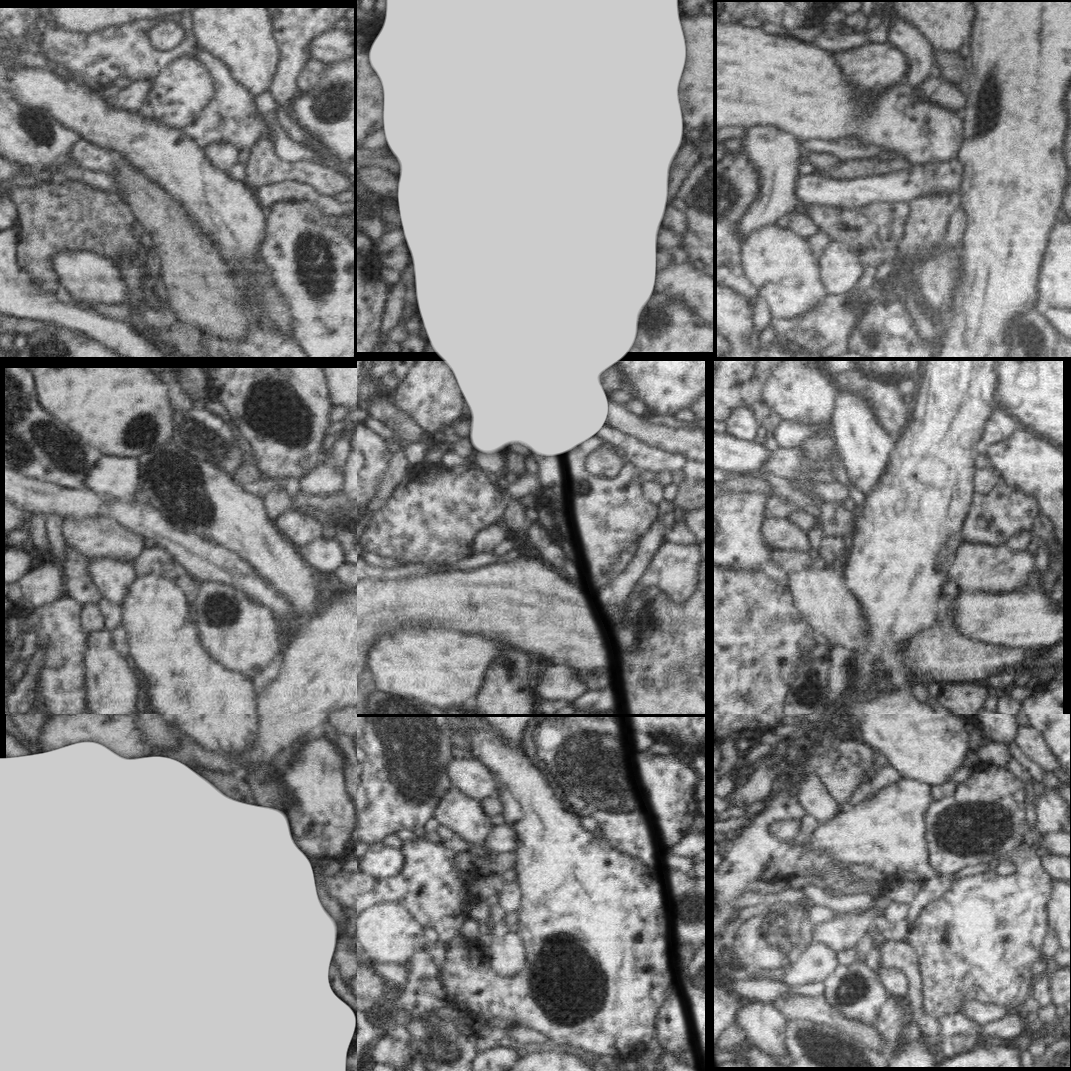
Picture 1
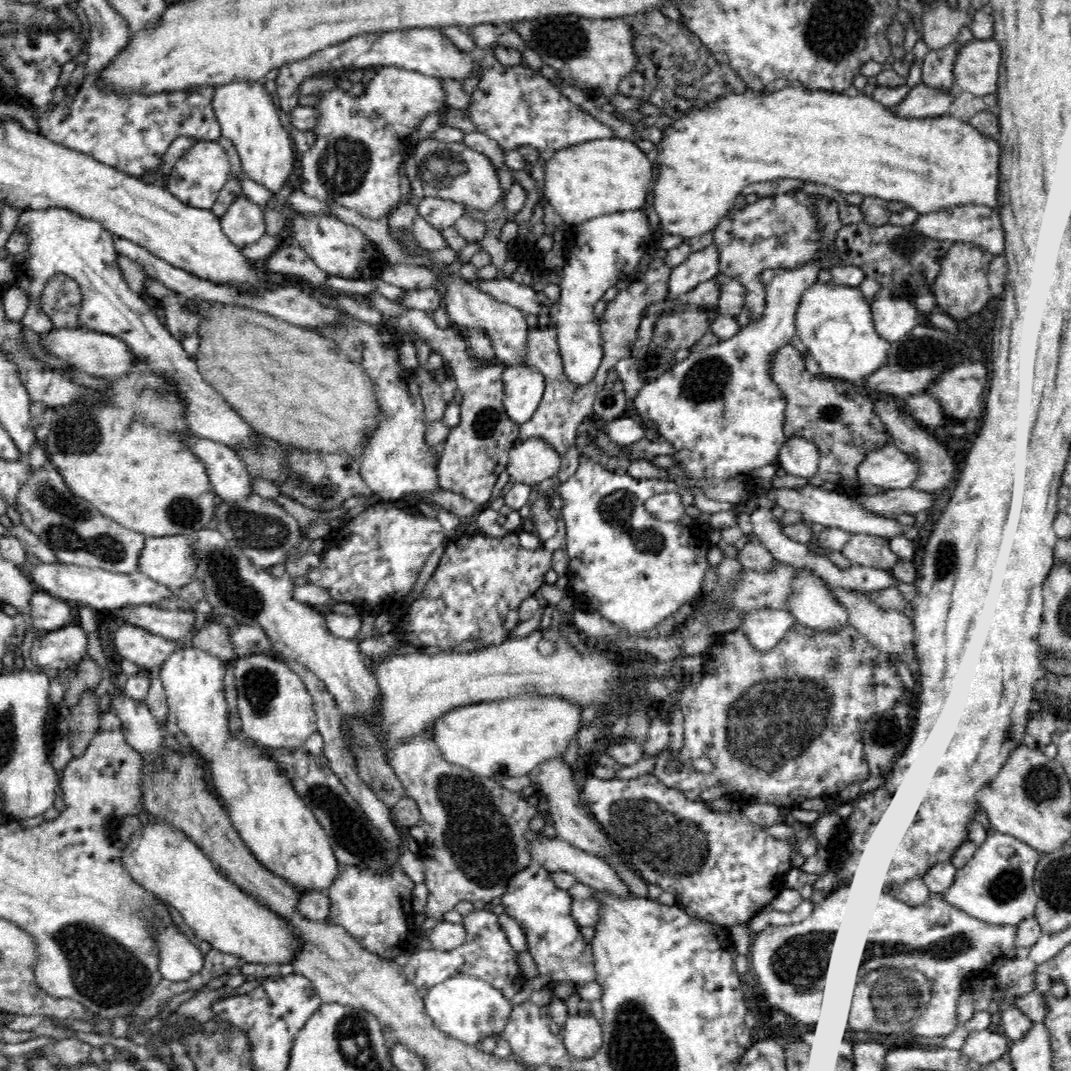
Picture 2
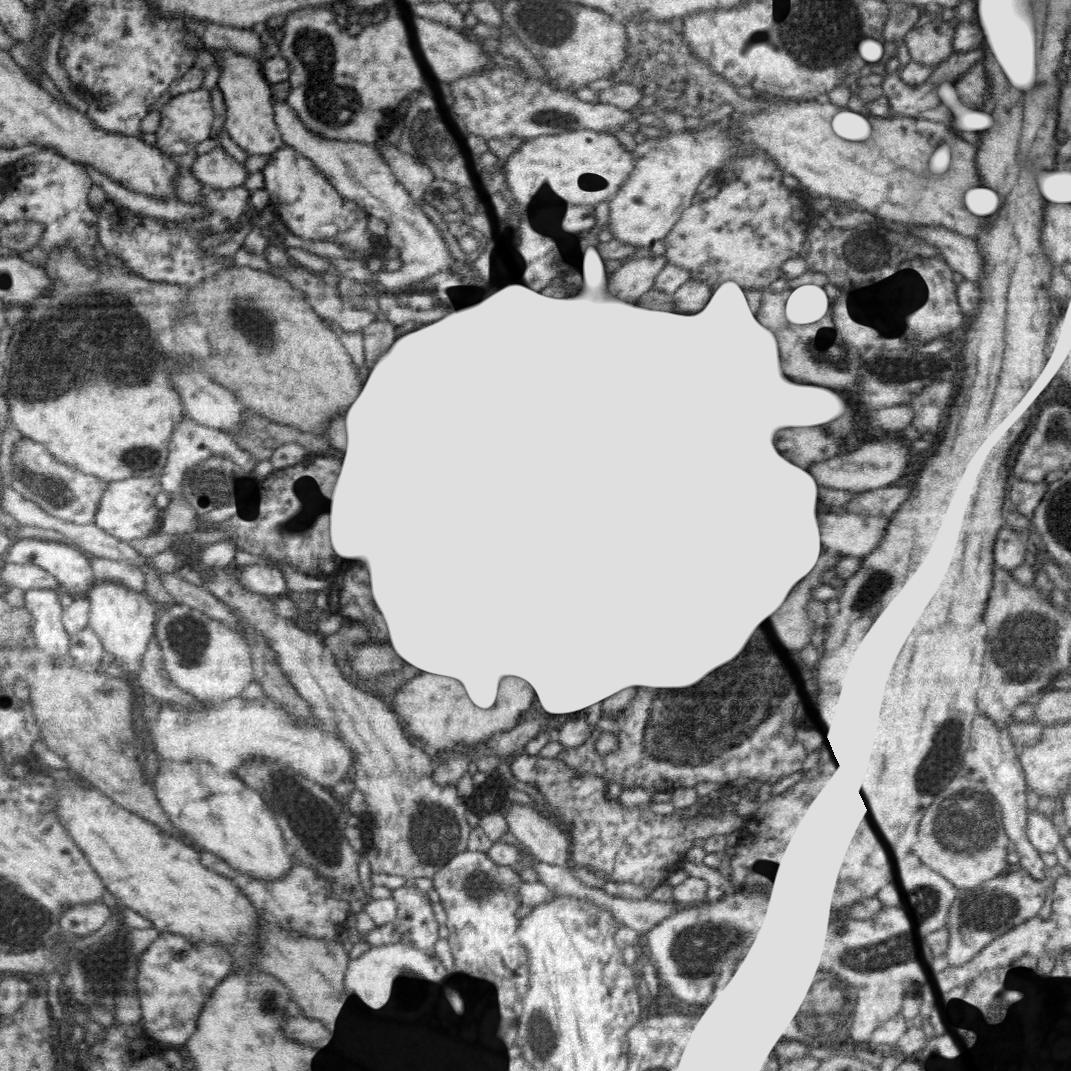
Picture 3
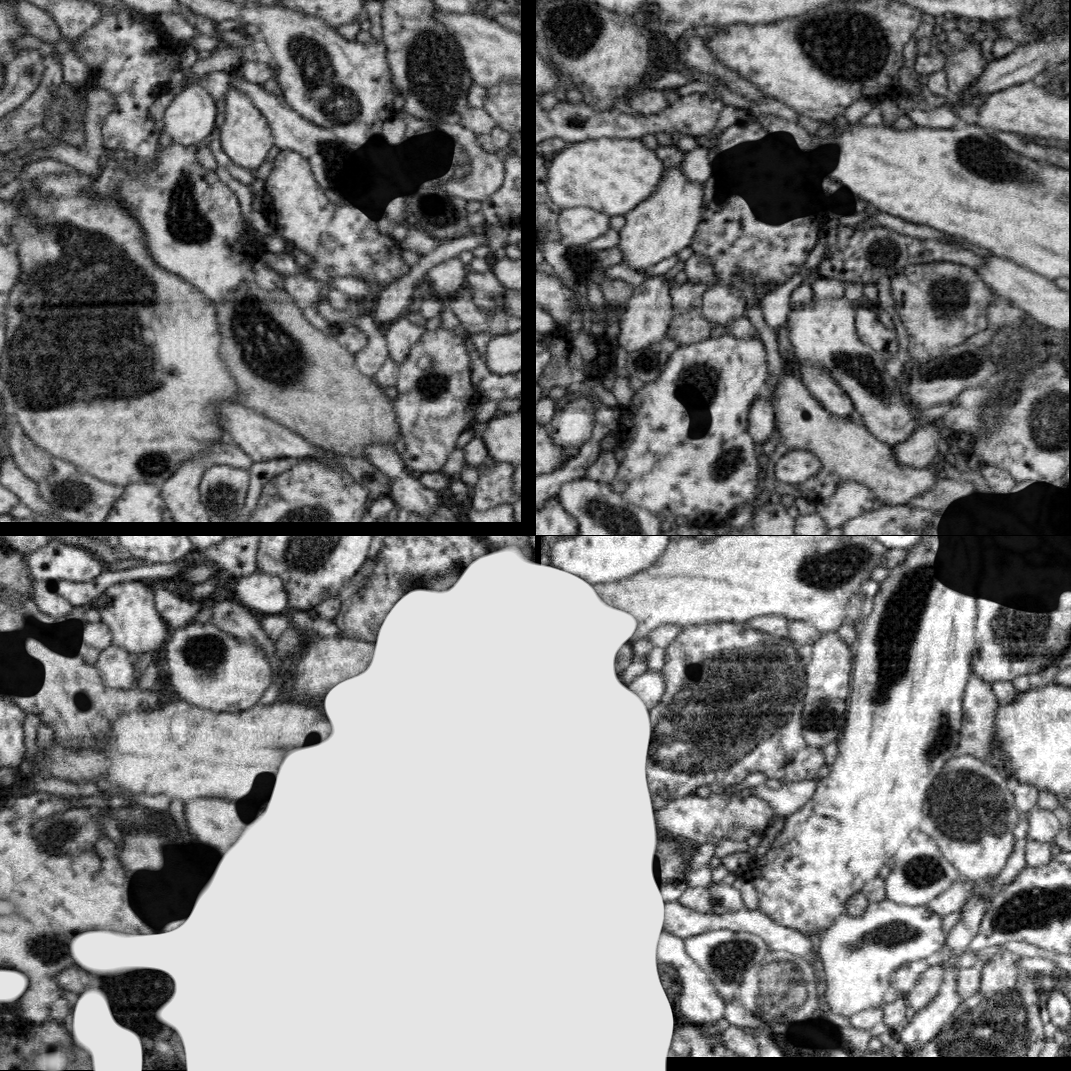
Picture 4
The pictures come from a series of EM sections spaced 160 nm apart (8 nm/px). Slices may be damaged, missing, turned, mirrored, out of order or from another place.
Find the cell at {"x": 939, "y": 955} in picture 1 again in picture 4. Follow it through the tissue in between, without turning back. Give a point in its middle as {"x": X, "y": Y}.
{"x": 994, "y": 1040}

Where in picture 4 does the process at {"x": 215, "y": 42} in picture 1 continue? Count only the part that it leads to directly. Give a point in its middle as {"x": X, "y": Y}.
{"x": 246, "y": 138}

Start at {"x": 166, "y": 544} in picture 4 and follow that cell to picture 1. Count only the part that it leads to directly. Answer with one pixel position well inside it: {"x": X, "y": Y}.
{"x": 116, "y": 477}

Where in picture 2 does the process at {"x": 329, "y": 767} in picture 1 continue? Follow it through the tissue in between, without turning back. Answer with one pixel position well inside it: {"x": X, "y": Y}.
{"x": 376, "y": 908}

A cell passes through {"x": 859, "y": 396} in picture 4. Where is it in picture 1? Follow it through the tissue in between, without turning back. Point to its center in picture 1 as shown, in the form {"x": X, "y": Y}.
{"x": 778, "y": 261}

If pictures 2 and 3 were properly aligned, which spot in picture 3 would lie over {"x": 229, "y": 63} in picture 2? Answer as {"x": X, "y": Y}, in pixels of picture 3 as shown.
{"x": 222, "y": 12}

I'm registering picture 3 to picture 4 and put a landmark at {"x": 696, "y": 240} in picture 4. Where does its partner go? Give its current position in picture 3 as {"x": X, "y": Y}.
{"x": 679, "y": 239}

